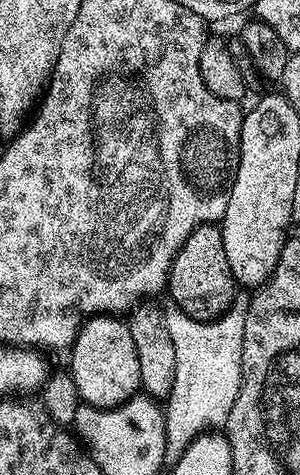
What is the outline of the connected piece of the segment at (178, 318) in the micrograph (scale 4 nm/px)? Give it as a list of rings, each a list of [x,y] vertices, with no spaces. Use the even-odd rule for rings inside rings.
[[[168,305],[163,308],[166,317],[166,329],[174,340],[174,389],[170,389],[164,412],[164,433],[166,451],[169,456],[179,456],[198,436],[209,429],[225,426],[228,414],[234,409],[234,401],[240,392],[242,377],[242,337],[244,336],[245,308],[233,305],[219,319],[191,319],[181,307]]]

